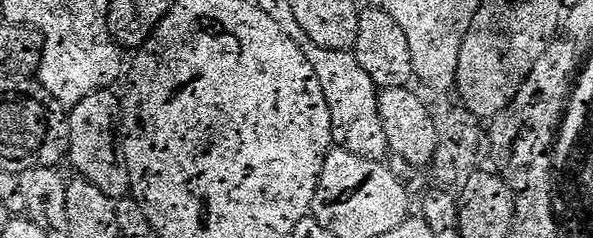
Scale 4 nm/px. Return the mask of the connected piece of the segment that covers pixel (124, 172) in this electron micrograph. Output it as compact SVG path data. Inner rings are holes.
M114 90L95 91L82 99L76 107L70 108L67 124L71 130L71 150L69 163L76 167L78 178L87 179L105 197L113 201L128 198L131 195L131 178L127 154L123 148L125 142L125 103L115 96Z

